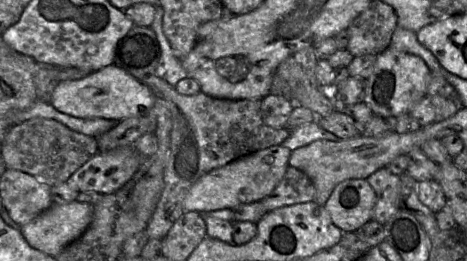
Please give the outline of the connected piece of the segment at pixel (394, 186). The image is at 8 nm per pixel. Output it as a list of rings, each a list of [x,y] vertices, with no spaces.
[[[383,167],[366,179],[375,191],[372,219],[385,225],[399,210],[400,176]]]

